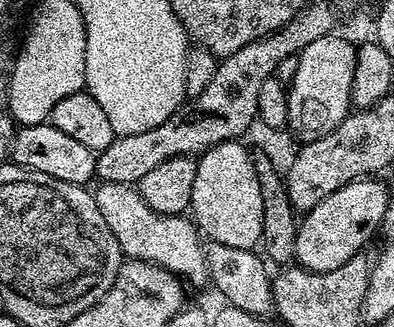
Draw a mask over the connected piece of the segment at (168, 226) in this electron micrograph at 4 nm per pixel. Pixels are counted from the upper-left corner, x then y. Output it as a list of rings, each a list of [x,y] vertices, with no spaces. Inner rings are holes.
[[[100,182],[95,186],[97,188],[94,188],[94,195],[98,210],[102,210],[102,218],[106,226],[110,226],[110,234],[118,238],[118,246],[125,257],[156,264],[183,278],[189,285],[209,283],[208,263],[204,257],[206,248],[203,243],[200,245],[201,233],[187,215],[158,214],[130,184]]]

